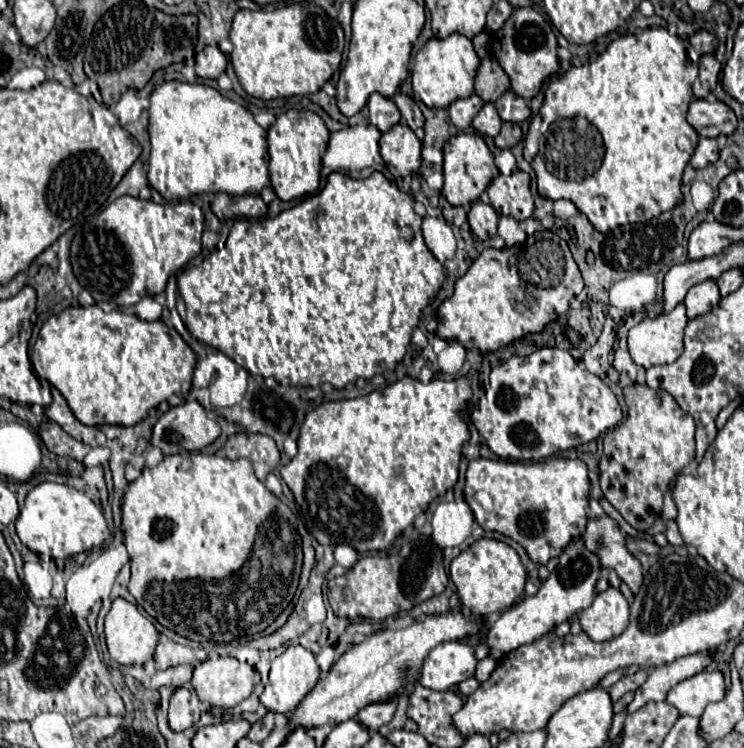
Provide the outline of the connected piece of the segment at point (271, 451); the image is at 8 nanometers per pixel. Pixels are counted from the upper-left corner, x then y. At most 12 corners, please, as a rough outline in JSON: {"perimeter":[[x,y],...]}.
{"perimeter":[[234,434],[225,450],[232,460],[248,457],[260,481],[280,463],[268,435]]}

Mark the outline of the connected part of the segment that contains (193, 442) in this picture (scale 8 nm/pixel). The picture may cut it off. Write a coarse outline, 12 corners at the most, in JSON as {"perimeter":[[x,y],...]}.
{"perimeter":[[198,401],[168,409],[150,445],[164,455],[200,451],[220,435]]}

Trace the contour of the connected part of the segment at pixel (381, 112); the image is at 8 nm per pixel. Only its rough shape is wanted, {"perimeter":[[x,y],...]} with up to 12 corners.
{"perimeter":[[372,93],[368,99],[370,123],[388,131],[400,123],[392,99]]}

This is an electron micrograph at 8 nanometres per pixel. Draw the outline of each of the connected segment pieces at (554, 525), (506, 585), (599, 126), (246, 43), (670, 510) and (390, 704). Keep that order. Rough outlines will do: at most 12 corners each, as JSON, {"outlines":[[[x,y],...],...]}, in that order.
{"outlines":[[[474,459],[464,497],[536,565],[584,531],[580,459]],[[482,537],[450,563],[462,605],[502,613],[526,569],[510,545]],[[662,27],[552,77],[524,159],[594,229],[682,203],[698,54]],[[316,3],[234,15],[230,61],[258,99],[308,95],[344,31]],[[670,491],[664,494],[662,515],[676,519],[677,508]],[[396,697],[370,703],[358,713],[368,729],[380,729],[394,717]]]}

